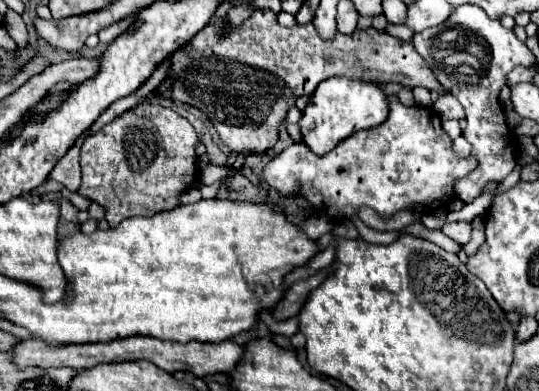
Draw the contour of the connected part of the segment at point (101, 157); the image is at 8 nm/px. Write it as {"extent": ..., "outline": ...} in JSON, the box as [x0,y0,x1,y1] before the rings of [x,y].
{"extent":[77,104,199,228],"outline":[[[137,104],[85,140],[81,148],[83,180],[77,192],[105,208],[105,218],[111,228],[129,216],[153,216],[157,212],[175,208],[179,206],[179,194],[199,180],[199,170],[195,164],[197,142],[199,138],[193,126],[171,108],[163,108],[161,104]]]}

